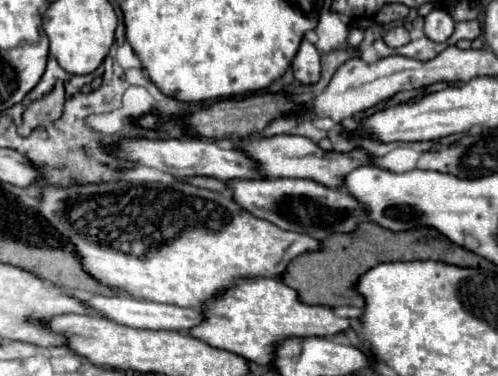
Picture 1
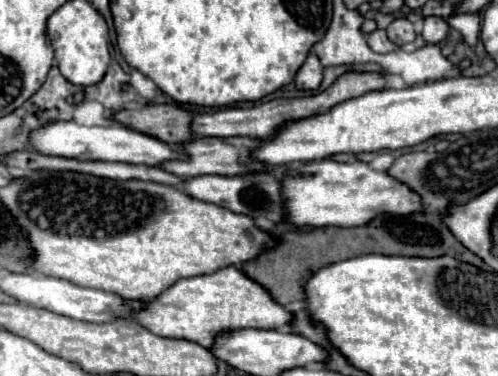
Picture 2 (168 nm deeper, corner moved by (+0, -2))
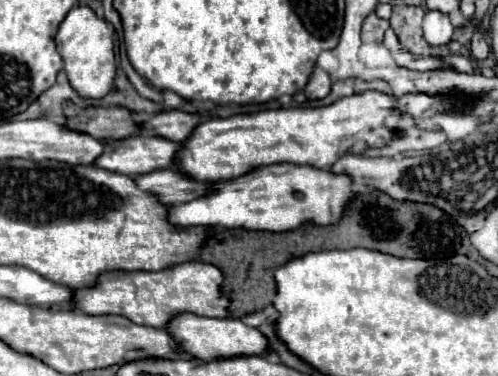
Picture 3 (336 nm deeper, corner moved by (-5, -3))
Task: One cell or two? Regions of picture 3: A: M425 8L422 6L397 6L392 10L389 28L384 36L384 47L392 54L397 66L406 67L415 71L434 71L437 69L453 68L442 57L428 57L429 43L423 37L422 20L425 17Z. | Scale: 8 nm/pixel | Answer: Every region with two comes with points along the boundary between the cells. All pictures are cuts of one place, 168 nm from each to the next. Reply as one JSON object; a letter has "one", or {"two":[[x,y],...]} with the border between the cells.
{"A":{"two":[[389,28],[405,49],[413,54],[427,57]]}}

